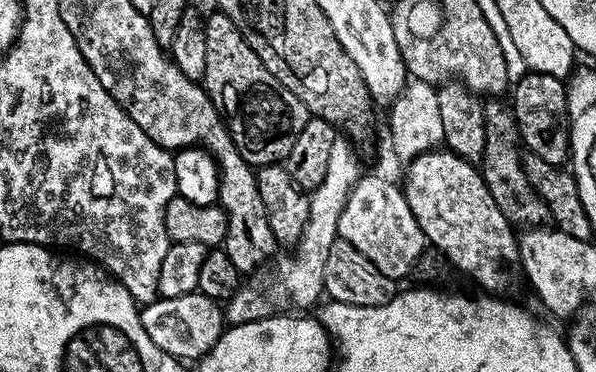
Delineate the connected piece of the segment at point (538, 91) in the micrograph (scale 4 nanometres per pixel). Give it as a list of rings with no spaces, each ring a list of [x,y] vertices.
[[[524,72],[519,82],[514,82],[515,98],[509,104],[515,110],[515,121],[519,125],[520,142],[530,152],[541,155],[545,163],[566,166],[571,152],[571,135],[567,116],[567,87],[562,77],[544,73]]]

